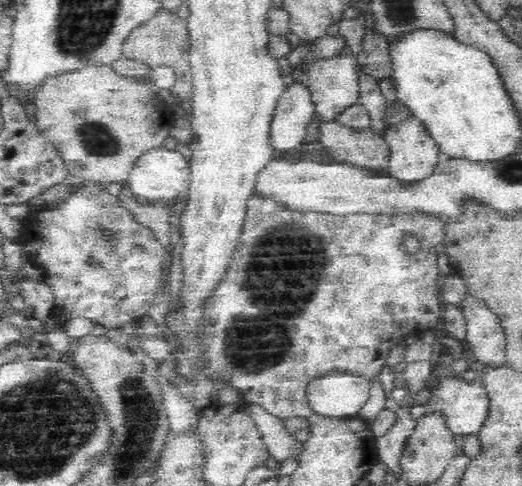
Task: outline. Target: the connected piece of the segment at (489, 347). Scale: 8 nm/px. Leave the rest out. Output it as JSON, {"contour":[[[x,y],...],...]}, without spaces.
{"contour":[[[469,296],[459,307],[466,319],[466,340],[471,354],[488,368],[503,366],[506,338],[497,315],[485,303]]]}

